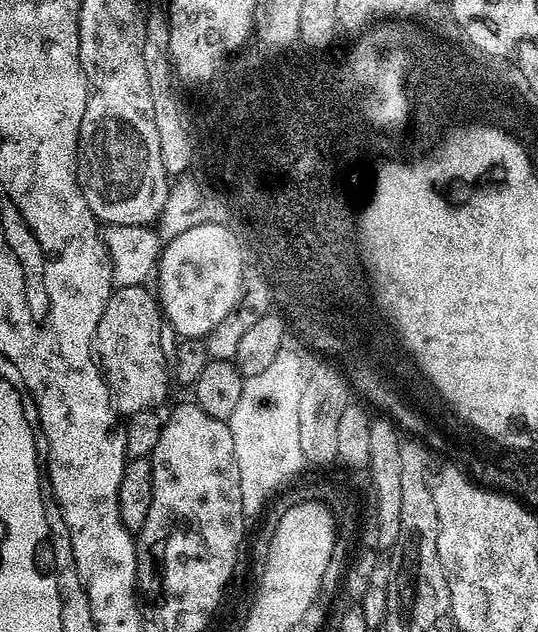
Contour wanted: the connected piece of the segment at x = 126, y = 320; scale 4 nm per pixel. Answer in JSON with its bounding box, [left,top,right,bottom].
[94,286,170,416]

